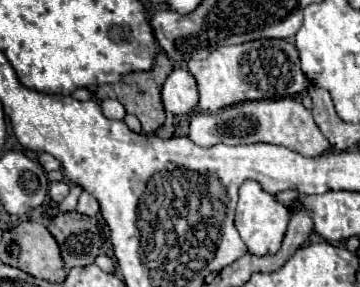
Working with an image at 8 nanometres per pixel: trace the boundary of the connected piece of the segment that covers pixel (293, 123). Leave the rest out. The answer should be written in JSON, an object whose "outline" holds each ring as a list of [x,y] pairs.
{"outline":[[[277,99],[277,101],[243,101],[213,113],[197,113],[191,119],[187,137],[199,147],[213,147],[217,143],[225,145],[245,145],[245,143],[275,143],[283,145],[303,157],[317,157],[329,151],[327,139],[319,133],[311,111],[307,111],[297,99]]]}

